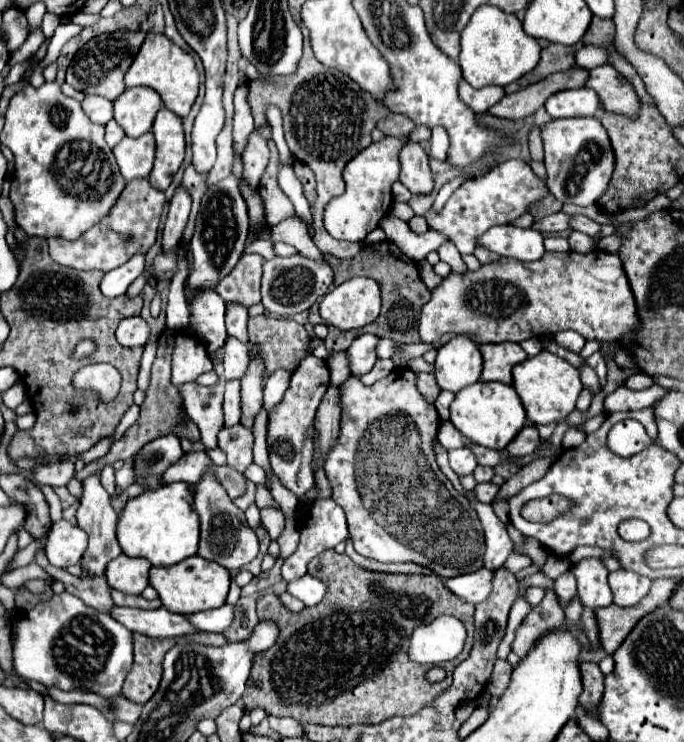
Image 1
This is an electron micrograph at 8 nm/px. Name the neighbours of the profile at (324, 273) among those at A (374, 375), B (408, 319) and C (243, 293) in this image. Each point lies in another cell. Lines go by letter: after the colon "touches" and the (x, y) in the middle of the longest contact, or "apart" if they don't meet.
A: apart
B: touches (329, 267)
C: touches (260, 281)

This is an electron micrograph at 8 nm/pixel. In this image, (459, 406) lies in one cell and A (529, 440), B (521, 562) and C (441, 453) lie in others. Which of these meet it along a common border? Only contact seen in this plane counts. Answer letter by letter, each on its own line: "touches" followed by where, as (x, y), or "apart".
A: touches (515, 435)
B: apart
C: apart

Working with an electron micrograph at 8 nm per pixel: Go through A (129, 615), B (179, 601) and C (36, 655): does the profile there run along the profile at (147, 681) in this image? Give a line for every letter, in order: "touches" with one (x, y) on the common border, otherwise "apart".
A: touches (155, 638)
B: apart
C: touches (131, 664)

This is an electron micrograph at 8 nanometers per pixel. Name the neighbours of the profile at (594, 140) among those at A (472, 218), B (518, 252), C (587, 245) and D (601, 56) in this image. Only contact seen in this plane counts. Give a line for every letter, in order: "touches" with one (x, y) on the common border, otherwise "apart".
A: touches (546, 186)
B: apart
C: apart
D: apart

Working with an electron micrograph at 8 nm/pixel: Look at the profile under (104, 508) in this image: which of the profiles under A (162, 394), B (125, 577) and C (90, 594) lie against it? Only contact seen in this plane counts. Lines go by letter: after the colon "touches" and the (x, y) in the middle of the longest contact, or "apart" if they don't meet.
A: touches (89, 476)
B: touches (110, 561)
C: touches (92, 575)

